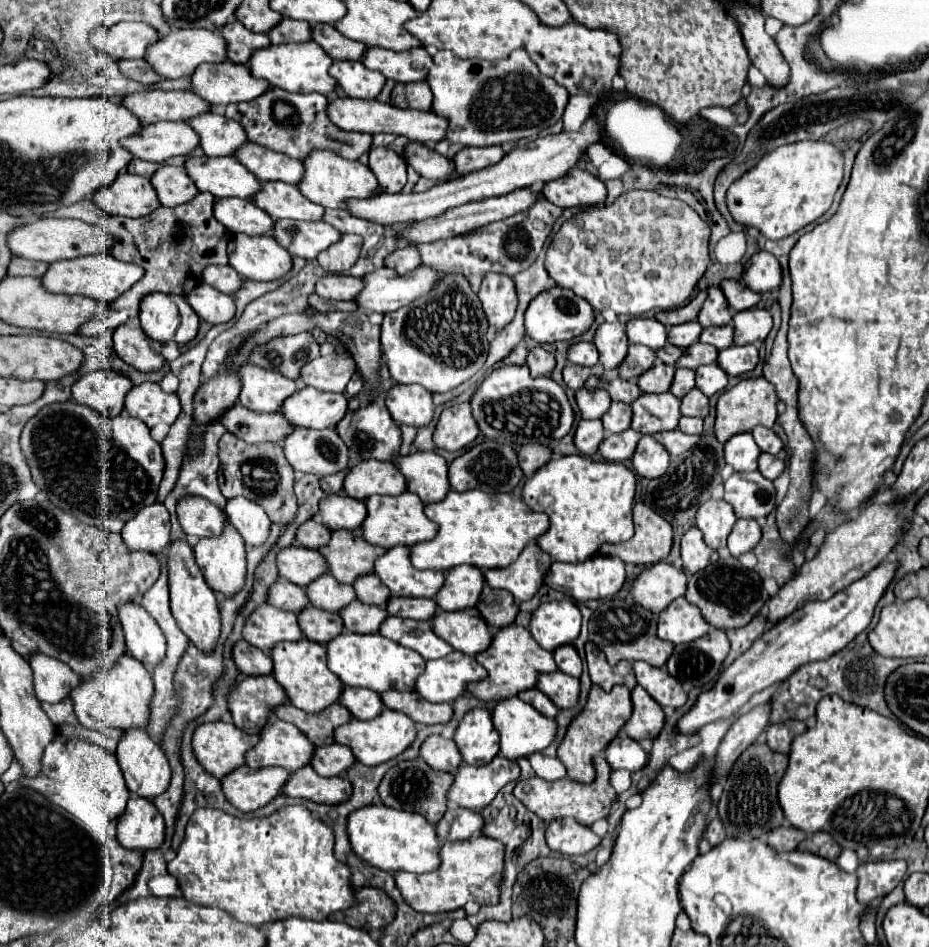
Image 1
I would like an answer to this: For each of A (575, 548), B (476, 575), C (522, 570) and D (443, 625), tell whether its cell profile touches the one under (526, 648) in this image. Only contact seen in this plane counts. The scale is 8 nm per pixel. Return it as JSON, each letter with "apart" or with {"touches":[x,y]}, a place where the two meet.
{"A":"apart","B":"apart","C":"apart","D":{"touches":[488,646]}}

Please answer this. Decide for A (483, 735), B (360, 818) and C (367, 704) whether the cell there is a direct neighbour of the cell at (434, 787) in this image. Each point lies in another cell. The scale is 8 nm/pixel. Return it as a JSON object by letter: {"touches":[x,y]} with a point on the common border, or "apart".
{"A":"apart","B":{"touches":[407,811]},"C":"apart"}

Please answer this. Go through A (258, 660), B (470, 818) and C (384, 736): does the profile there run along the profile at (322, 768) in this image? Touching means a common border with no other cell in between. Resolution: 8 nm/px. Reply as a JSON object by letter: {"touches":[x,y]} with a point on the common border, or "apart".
{"A":"apart","B":"apart","C":{"touches":[348,747]}}

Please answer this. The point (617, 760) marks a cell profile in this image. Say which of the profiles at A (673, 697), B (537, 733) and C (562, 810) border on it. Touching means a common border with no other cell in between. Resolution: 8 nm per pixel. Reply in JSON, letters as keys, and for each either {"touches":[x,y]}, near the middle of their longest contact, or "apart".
{"A":"apart","B":"apart","C":{"touches":[607,760]}}

